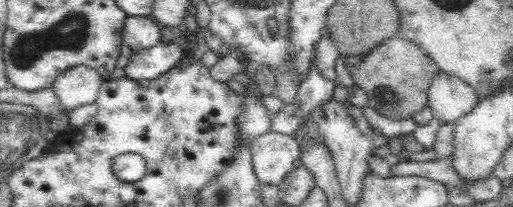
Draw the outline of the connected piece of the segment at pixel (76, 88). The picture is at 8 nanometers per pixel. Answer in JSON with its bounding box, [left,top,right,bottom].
[51,65,103,111]

